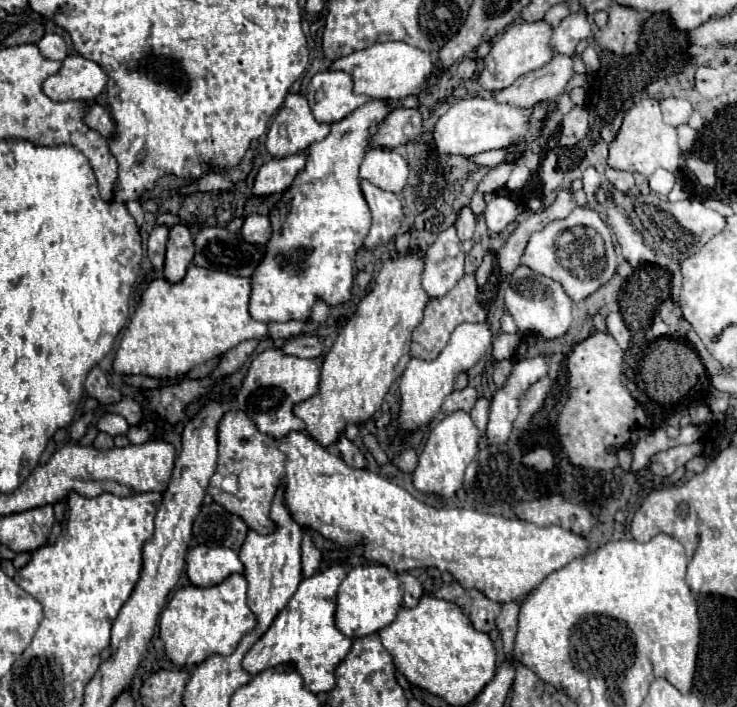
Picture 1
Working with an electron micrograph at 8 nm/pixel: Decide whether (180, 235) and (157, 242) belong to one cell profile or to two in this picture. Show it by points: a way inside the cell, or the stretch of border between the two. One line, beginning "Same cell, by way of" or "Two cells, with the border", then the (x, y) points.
Two cells, with the border (161, 274), (165, 264), (165, 253), (167, 250), (170, 228)

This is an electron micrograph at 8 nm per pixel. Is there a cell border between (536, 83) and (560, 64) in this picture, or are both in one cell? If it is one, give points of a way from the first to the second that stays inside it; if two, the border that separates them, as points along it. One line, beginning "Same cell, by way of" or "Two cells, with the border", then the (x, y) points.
Same cell, by way of (554, 80)

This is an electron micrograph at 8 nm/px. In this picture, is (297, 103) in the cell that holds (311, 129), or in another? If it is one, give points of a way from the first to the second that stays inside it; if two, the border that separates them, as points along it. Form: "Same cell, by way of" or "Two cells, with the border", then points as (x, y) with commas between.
Same cell, by way of (304, 116)

